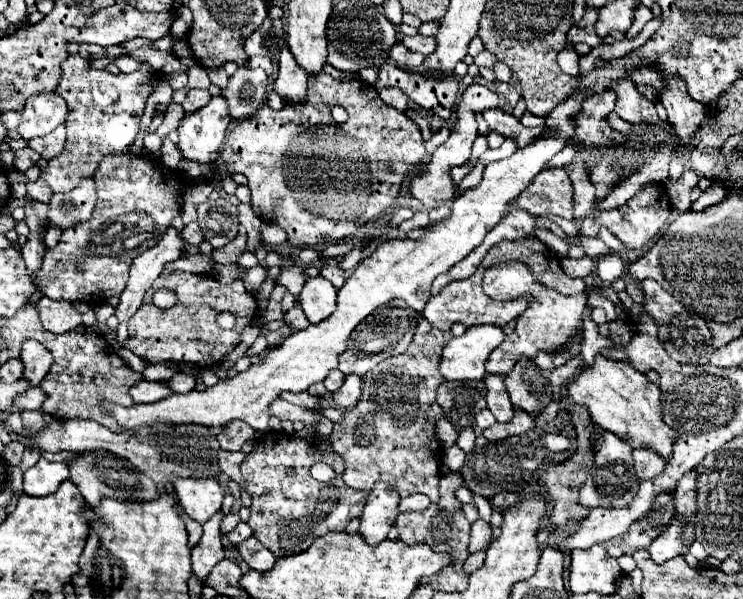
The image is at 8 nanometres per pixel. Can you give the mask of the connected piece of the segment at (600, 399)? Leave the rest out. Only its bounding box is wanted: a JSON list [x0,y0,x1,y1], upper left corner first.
[566,354,676,460]

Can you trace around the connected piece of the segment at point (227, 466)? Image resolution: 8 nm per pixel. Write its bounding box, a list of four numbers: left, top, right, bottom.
[218,450,246,482]

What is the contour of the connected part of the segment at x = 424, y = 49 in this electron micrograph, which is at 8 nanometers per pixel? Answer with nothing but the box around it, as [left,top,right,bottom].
[402,34,436,54]

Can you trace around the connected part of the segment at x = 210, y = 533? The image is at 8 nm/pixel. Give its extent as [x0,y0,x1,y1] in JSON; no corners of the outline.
[192,510,224,582]

